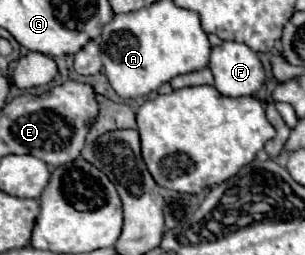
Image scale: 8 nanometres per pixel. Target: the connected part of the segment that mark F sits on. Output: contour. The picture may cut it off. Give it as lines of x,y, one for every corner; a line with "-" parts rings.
223,42
211,50
209,68
215,76
215,88
223,96
255,96
265,82
259,56
241,42

